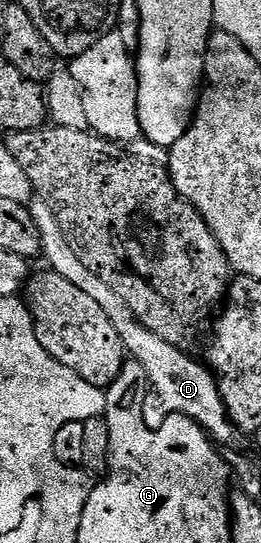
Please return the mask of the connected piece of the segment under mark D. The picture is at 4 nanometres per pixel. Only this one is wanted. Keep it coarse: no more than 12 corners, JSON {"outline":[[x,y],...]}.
{"outline":[[40,196],[28,207],[48,269],[91,296],[168,413],[214,443],[239,431],[204,361],[155,336],[75,256]]}

